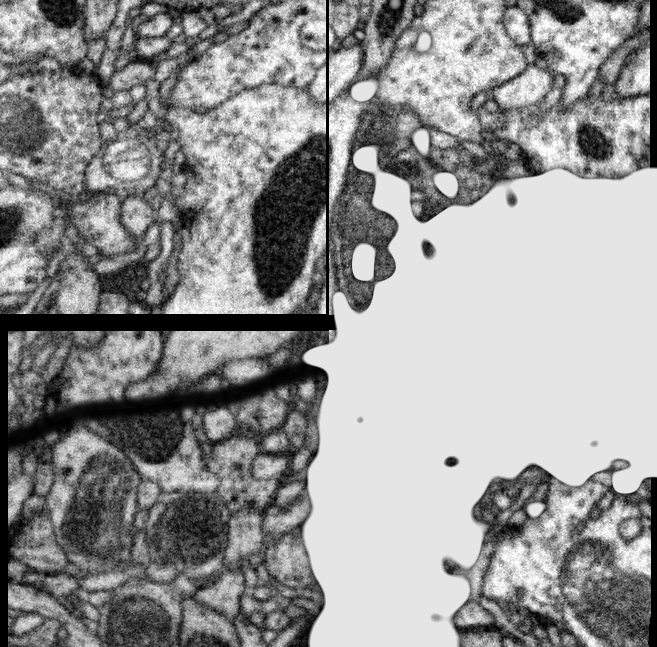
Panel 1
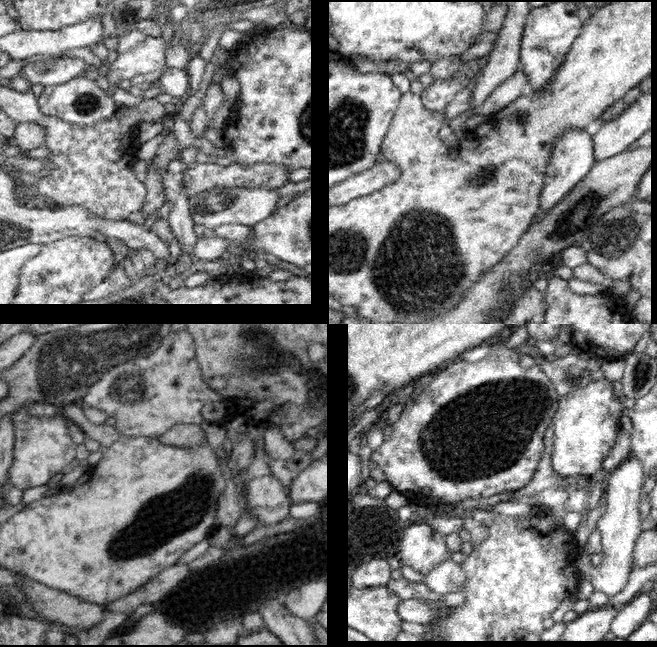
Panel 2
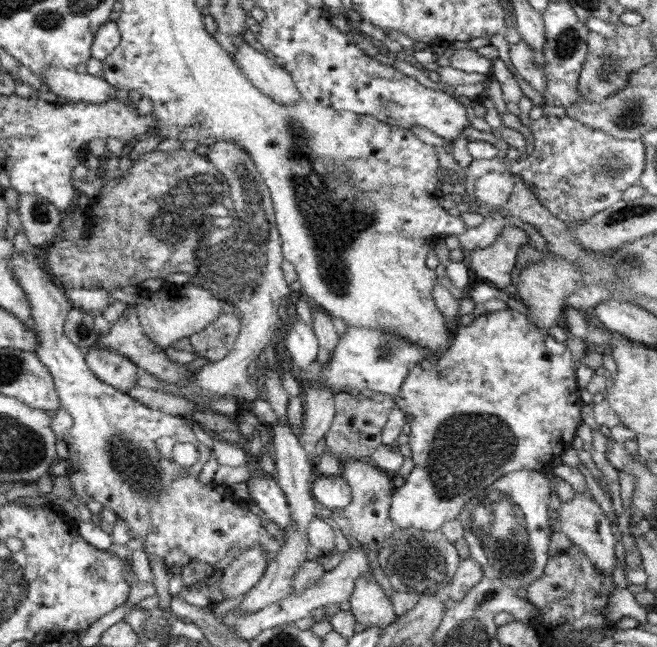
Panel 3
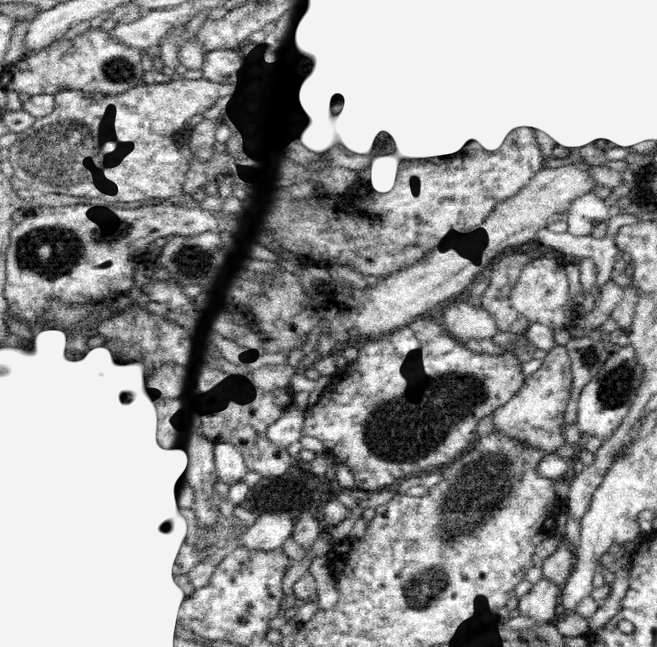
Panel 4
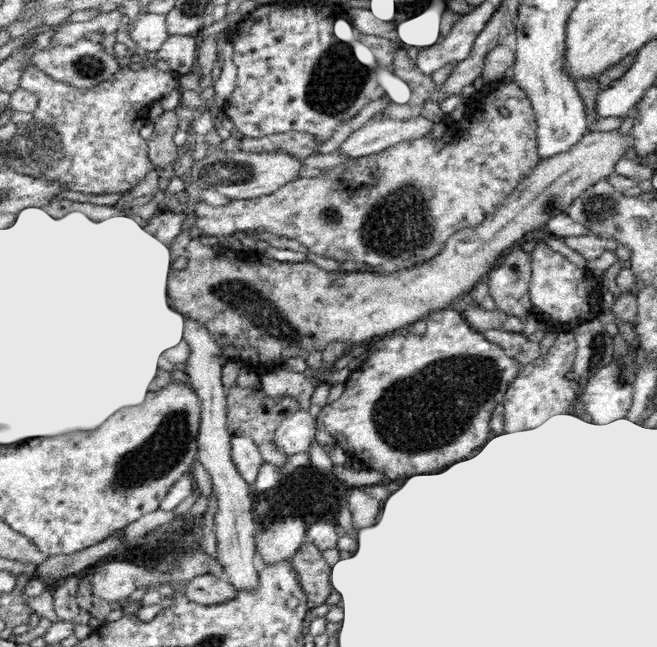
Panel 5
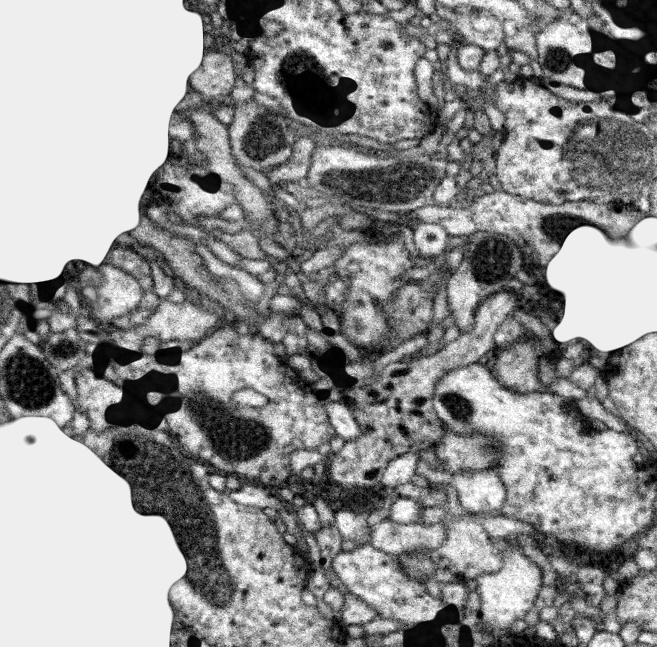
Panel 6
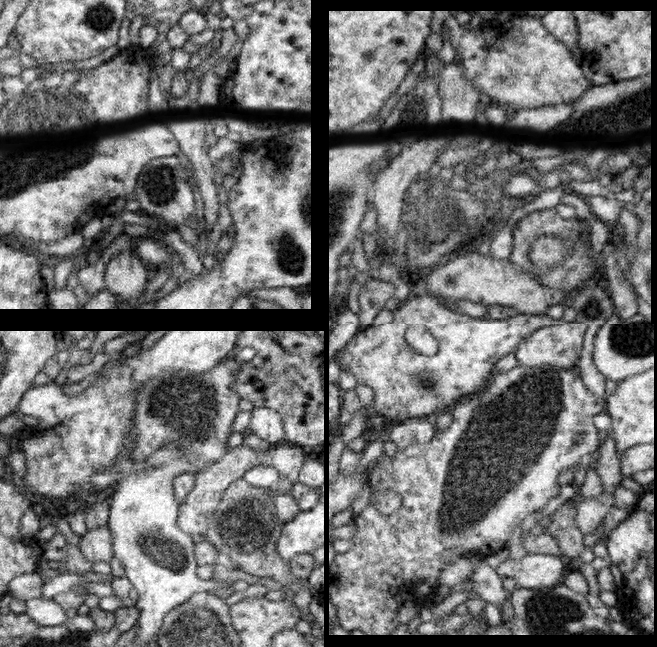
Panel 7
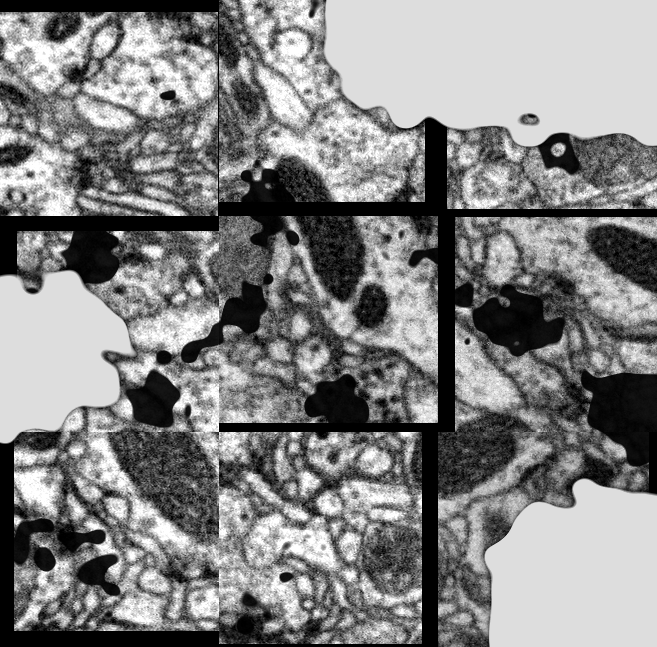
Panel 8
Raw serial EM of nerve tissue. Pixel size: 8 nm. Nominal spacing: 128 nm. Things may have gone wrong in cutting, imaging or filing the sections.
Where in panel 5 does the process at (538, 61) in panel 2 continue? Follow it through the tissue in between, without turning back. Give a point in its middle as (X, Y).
(540, 40)

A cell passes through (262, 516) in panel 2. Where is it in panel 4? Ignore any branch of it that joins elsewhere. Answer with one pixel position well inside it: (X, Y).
(231, 466)

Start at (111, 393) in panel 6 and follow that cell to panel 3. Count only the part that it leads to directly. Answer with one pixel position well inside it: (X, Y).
(108, 368)

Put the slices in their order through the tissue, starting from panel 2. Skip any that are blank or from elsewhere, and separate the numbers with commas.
2, 5, 4, 6, 7, 8, 1, 3

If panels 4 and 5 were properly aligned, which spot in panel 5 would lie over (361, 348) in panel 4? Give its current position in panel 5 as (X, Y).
(374, 339)

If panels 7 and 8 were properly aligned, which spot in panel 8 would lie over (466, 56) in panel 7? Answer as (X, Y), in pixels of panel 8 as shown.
(206, 67)

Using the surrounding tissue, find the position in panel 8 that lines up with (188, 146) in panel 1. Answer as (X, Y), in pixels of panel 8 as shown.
(417, 159)

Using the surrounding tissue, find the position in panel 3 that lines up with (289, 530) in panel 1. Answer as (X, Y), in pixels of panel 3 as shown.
(314, 558)

